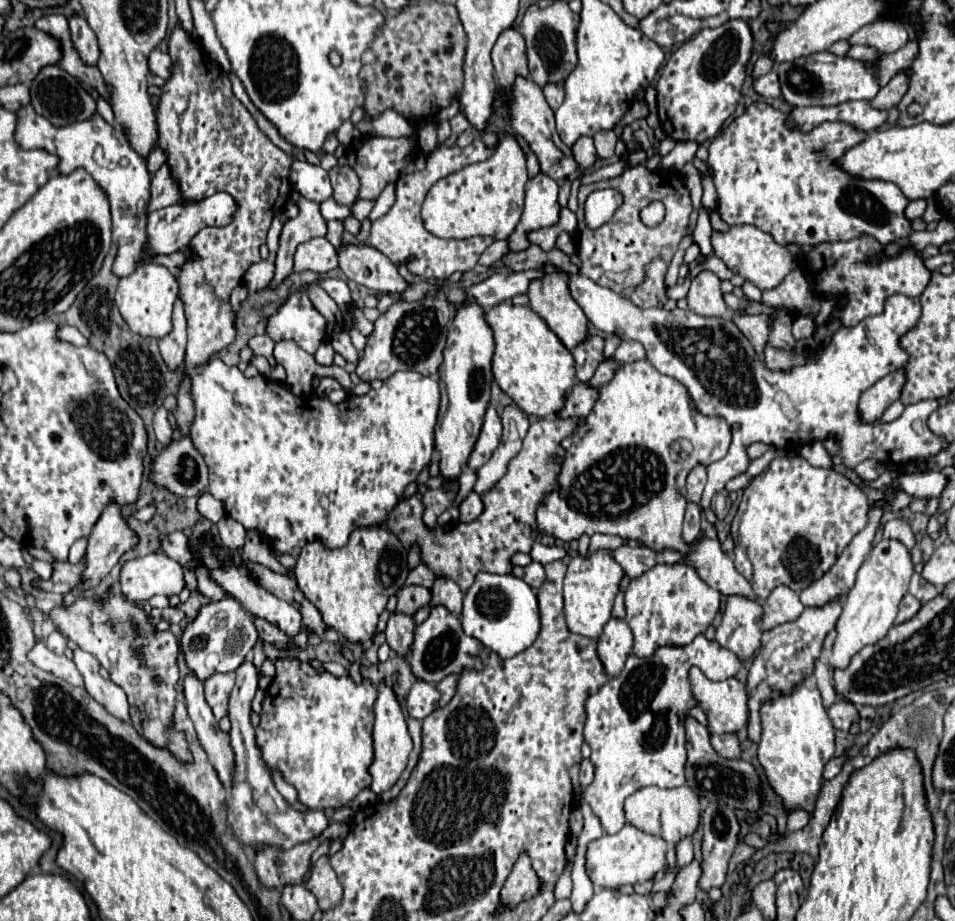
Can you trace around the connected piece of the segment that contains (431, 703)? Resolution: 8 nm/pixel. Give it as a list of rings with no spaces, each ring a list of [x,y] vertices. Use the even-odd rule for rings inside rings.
[[[417,680],[407,696],[407,712],[411,718],[415,720],[423,720],[427,718],[439,702],[441,694],[437,692],[437,688],[433,684],[427,684],[423,680]]]

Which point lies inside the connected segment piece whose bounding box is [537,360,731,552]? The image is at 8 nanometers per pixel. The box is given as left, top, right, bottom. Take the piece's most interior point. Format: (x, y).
(624, 472)

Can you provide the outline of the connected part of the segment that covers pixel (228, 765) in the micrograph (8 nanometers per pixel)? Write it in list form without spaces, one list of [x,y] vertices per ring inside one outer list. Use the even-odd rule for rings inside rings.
[[[189,672],[183,680],[185,700],[189,718],[195,724],[197,738],[203,746],[203,750],[209,756],[209,762],[217,770],[221,782],[225,788],[231,788],[231,772],[233,772],[233,750],[229,746],[229,734],[223,734],[219,730],[219,724],[211,712],[211,706],[205,700],[205,688],[203,682]]]

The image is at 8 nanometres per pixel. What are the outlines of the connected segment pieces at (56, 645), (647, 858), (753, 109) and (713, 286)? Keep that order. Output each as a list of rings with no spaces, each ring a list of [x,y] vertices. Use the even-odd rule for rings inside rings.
[[[55,630],[55,632],[51,632],[51,634],[47,636],[47,648],[51,648],[51,650],[57,652],[57,654],[63,654],[63,650],[67,648],[67,640]]]
[[[625,824],[617,834],[605,834],[599,840],[589,842],[585,854],[585,870],[591,882],[599,888],[619,888],[623,884],[639,884],[653,880],[653,876],[667,864],[665,862],[667,844],[659,836],[645,834],[631,824]]]
[[[753,102],[711,142],[707,162],[713,170],[715,188],[719,190],[717,212],[729,226],[753,224],[763,232],[769,232],[779,244],[797,244],[801,248],[817,246],[821,242],[851,240],[861,234],[869,234],[881,244],[889,244],[913,232],[911,220],[905,216],[909,200],[895,184],[883,180],[861,180],[849,176],[837,166],[837,158],[865,138],[863,132],[843,122],[823,122],[811,132],[787,130],[783,126],[785,118],[787,114],[769,104]]]
[[[703,270],[689,288],[687,302],[689,310],[693,310],[699,316],[725,316],[727,314],[727,304],[723,300],[723,292],[719,288],[721,280],[709,272]]]

